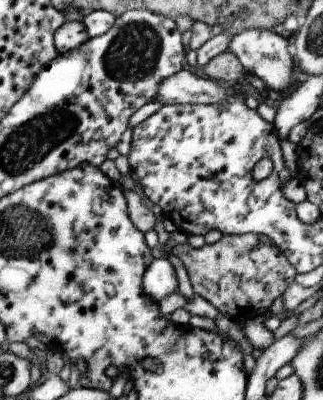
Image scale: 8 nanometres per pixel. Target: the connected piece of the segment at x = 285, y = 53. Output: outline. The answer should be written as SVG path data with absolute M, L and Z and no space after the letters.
M251 29L233 35L229 51L241 61L247 74L259 76L267 88L275 92L285 92L292 89L301 79L295 72L290 46L290 38L286 34L279 35L269 29Z

